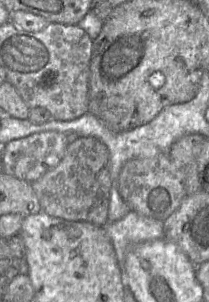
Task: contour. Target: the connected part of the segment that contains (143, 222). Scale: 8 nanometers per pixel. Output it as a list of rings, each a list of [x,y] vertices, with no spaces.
[[[130,211],[122,219],[108,222],[104,226],[114,247],[121,270],[127,253],[134,245],[165,238],[163,224],[164,221]]]

